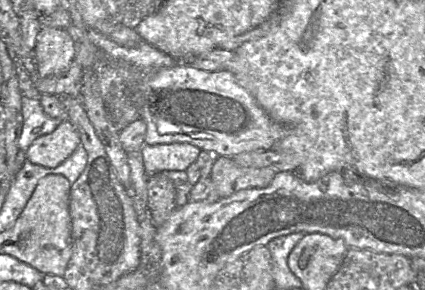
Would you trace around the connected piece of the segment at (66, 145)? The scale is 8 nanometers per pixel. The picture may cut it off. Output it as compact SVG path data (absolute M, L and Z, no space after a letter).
M66 117L54 131L35 139L25 154L26 160L47 168L64 162L81 144L80 135Z

